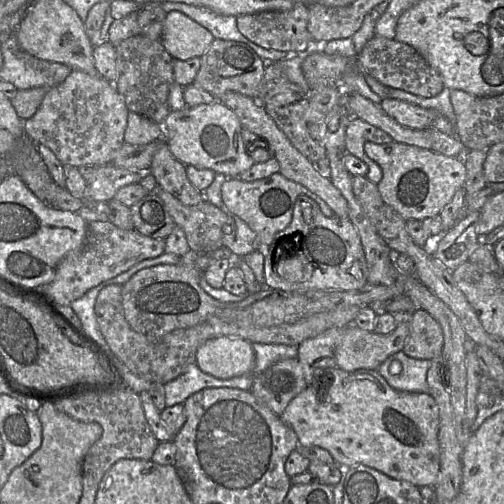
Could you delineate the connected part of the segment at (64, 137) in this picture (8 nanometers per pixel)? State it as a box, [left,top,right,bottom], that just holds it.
[23,70,128,167]

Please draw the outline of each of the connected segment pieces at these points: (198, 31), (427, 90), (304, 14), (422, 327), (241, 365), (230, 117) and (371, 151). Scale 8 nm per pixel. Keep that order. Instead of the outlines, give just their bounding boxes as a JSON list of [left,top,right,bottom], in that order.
[[160,11,215,59],[356,36,444,97],[237,2,312,54],[402,309,442,360],[196,337,255,379],[163,100,254,178],[364,141,466,220]]

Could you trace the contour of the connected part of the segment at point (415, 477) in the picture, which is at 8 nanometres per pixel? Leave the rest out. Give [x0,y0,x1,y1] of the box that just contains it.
[279,367,440,487]

